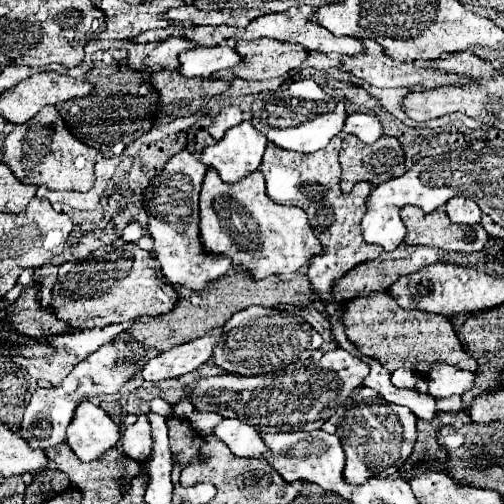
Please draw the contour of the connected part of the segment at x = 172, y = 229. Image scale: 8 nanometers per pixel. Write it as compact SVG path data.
M188 150L178 152L164 170L152 180L144 192L144 210L148 214L148 234L154 238L154 256L160 262L162 274L174 286L184 286L190 290L204 290L214 280L226 276L234 264L216 254L206 254L198 238L198 194L200 184L206 174L206 166L196 160Z

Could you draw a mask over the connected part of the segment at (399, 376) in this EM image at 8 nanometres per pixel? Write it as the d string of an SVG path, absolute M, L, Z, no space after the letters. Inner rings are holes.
M402 368L392 372L392 384L396 388L416 388L419 392L428 393L428 387L422 376L402 370Z

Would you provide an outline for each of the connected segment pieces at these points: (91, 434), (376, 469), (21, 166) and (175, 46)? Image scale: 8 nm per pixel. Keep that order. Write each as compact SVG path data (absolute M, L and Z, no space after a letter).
M80 402L74 420L66 430L66 444L82 462L102 458L108 450L120 448L120 426L96 404Z
M370 398L366 404L352 406L338 422L338 436L346 452L344 478L350 484L362 484L370 476L392 476L402 468L416 442L416 416L406 406L388 404L382 398Z
M44 106L28 124L14 126L14 130L6 136L2 162L6 162L24 184L48 186L50 190L86 192L94 186L94 164L100 154L100 150L86 146L86 142L80 142L80 138L66 128L58 106Z
M182 36L168 38L156 50L152 50L144 62L148 68L160 64L168 70L176 70L178 68L178 50L186 50L186 46L198 46L198 44L188 38L182 38Z

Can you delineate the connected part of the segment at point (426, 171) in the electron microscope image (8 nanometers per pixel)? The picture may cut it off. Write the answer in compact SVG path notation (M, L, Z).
M466 148L438 154L438 156L426 156L418 160L404 176L392 178L384 184L378 184L366 202L366 214L362 218L362 236L368 244L382 246L384 250L396 250L396 246L404 241L407 234L406 226L401 223L399 211L402 206L412 204L420 206L424 212L432 212L436 208L442 208L452 196L466 196L472 198L484 214L490 218L498 218L502 210L498 210L498 202L490 202L490 190L486 190L486 182L474 174L474 166L466 170Z

